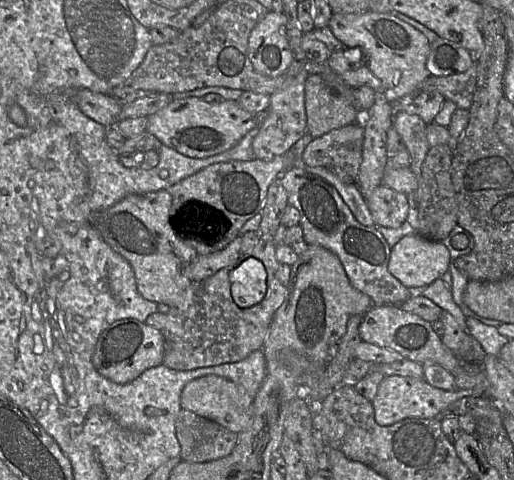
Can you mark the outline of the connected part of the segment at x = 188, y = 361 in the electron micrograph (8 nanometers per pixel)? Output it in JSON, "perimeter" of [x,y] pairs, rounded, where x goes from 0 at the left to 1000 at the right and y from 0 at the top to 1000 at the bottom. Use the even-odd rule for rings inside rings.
{"perimeter":[[[506,498],[481,527],[471,527],[459,548],[484,538],[508,544],[519,567],[519,610],[514,623],[486,640],[465,640],[451,621],[449,575],[455,556],[440,556],[416,573],[375,585],[358,621],[323,652],[302,650],[288,658],[288,677],[311,688],[321,704],[317,758],[331,769],[360,773],[389,765],[451,756],[477,748],[512,723],[539,644],[558,615],[558,596],[539,579],[543,546],[537,517],[547,504],[535,498]]]}

